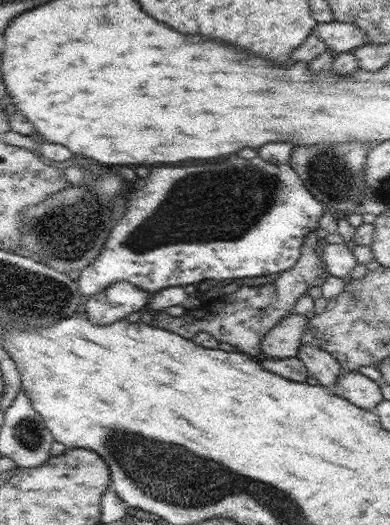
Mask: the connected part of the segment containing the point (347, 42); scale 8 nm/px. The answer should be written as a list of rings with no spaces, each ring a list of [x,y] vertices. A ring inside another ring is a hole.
[[[350,22],[317,23],[314,29],[318,38],[321,38],[336,54],[353,51],[365,43],[364,28]]]

